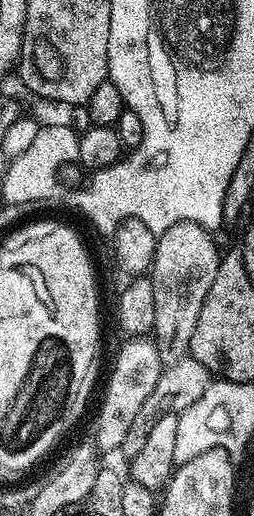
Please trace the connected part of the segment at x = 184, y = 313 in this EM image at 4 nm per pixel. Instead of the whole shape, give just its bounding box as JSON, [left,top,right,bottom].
[151,222,221,364]

